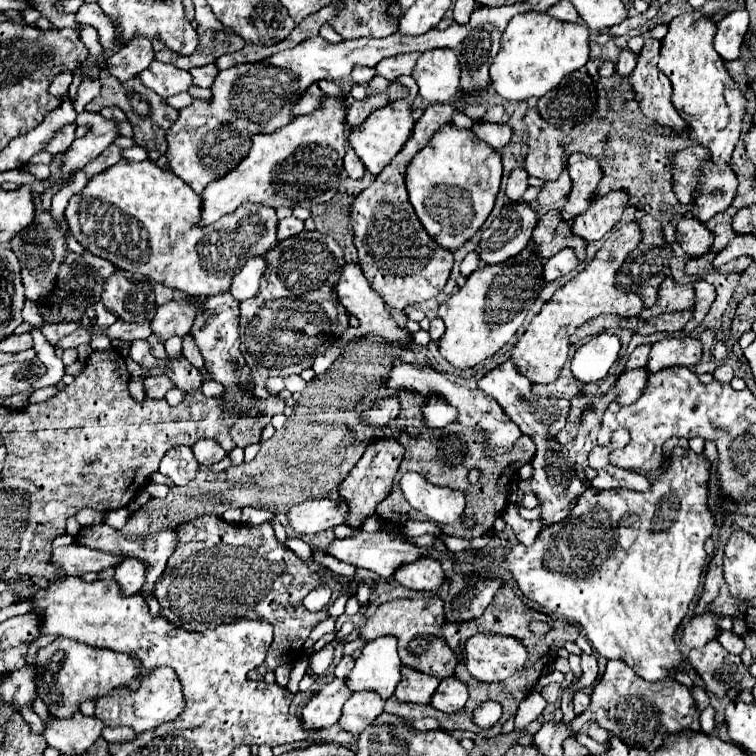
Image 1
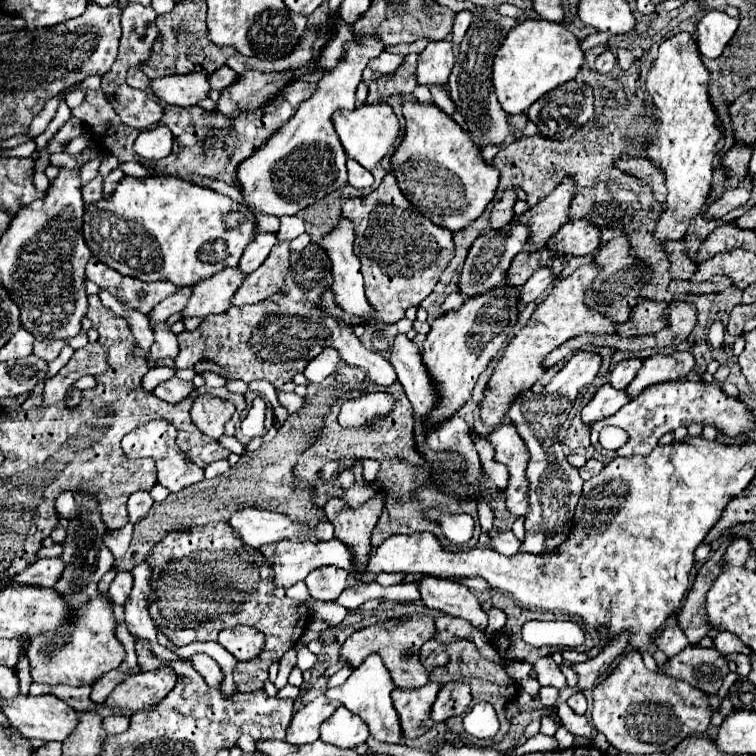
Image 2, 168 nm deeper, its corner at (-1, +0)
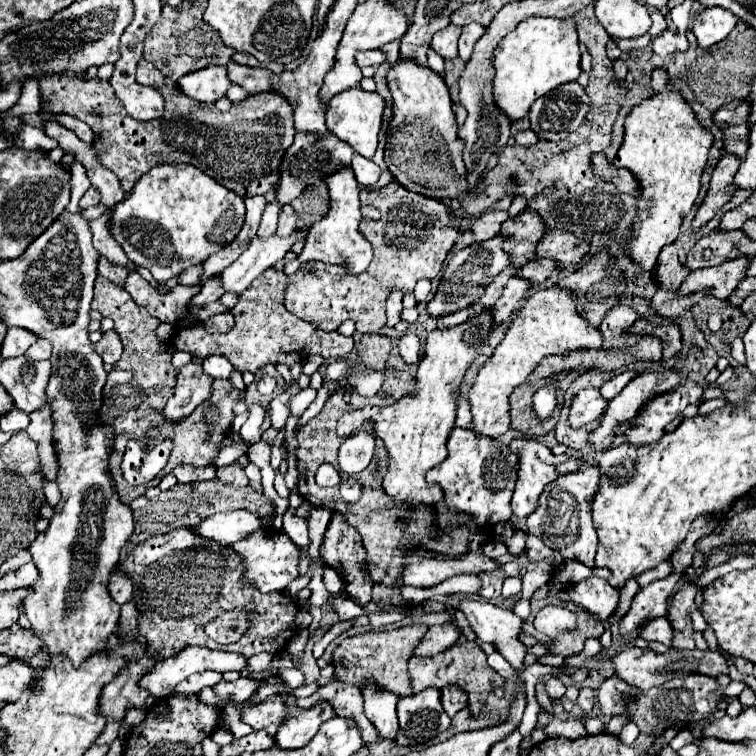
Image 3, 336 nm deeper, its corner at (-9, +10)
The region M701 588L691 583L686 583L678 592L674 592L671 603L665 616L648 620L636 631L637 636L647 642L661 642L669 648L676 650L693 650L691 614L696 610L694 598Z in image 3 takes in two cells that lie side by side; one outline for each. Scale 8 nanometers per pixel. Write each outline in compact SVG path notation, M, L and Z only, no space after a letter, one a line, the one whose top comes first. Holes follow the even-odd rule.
M687 582L678 592L673 593L674 598L672 598L665 614L666 619L670 621L673 633L669 648L681 651L695 648L692 637L695 631L692 628L690 615L697 608L694 598L700 590L699 586Z
M665 616L648 620L636 631L637 636L647 640L647 642L661 642L666 646L672 643L672 628L670 621Z

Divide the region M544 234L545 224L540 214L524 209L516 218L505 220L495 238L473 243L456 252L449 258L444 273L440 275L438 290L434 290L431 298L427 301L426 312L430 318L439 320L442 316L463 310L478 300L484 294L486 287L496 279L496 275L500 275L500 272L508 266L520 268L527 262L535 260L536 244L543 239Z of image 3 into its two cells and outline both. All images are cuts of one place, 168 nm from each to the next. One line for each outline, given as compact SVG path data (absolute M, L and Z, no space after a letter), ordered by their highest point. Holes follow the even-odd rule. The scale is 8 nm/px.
M524 209L516 218L505 220L497 236L504 238L505 251L511 266L520 268L535 260L536 244L543 239L545 224L536 211Z
M496 235L488 241L473 243L449 258L444 273L440 275L438 290L434 290L426 304L426 312L430 318L439 320L442 316L454 314L470 306L484 294L486 287L496 279L496 275L511 266L511 259L503 251L503 242L504 238Z

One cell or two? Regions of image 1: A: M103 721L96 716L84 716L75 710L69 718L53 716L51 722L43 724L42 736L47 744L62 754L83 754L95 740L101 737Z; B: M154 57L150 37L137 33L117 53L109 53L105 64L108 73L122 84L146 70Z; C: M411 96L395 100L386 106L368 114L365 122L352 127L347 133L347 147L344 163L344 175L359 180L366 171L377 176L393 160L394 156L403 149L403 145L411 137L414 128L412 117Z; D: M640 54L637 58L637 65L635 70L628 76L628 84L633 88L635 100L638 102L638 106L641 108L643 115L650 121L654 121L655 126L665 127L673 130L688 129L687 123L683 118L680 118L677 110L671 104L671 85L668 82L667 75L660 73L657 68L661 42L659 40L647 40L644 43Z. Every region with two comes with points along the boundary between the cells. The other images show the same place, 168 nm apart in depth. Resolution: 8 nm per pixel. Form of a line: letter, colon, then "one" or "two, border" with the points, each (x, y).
A: one
B: one
C: two, border (347, 146), (354, 151), (366, 170)
D: one

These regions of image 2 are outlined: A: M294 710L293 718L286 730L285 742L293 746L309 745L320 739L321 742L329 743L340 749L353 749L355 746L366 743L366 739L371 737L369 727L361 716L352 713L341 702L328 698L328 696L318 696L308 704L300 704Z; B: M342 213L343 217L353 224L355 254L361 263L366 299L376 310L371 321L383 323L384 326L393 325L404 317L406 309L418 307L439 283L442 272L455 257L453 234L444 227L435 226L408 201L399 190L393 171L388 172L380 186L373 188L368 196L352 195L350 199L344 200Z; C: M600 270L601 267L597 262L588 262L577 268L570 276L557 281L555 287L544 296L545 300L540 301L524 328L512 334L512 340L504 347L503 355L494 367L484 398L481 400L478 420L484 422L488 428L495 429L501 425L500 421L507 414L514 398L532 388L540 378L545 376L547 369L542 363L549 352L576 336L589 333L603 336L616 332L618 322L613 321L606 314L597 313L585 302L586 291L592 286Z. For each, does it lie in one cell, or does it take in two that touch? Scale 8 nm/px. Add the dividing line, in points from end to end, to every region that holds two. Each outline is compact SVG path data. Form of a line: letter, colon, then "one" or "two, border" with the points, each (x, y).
A: two, border (340, 707), (319, 726), (319, 738)
B: one
C: one

